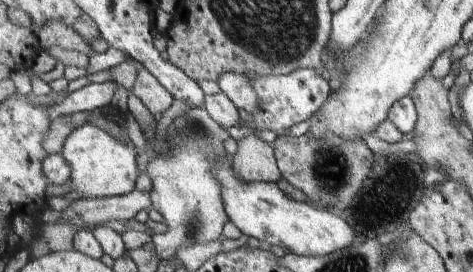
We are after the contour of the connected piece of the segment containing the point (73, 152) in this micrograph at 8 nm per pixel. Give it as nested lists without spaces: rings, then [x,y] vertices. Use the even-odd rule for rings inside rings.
[[[84,124],[70,133],[62,147],[61,155],[72,167],[70,177],[71,191],[74,190],[82,195],[83,198],[108,198],[113,196],[122,196],[130,194],[137,187],[139,167],[137,167],[138,149],[130,143],[115,137],[106,129],[94,126],[93,124]]]

